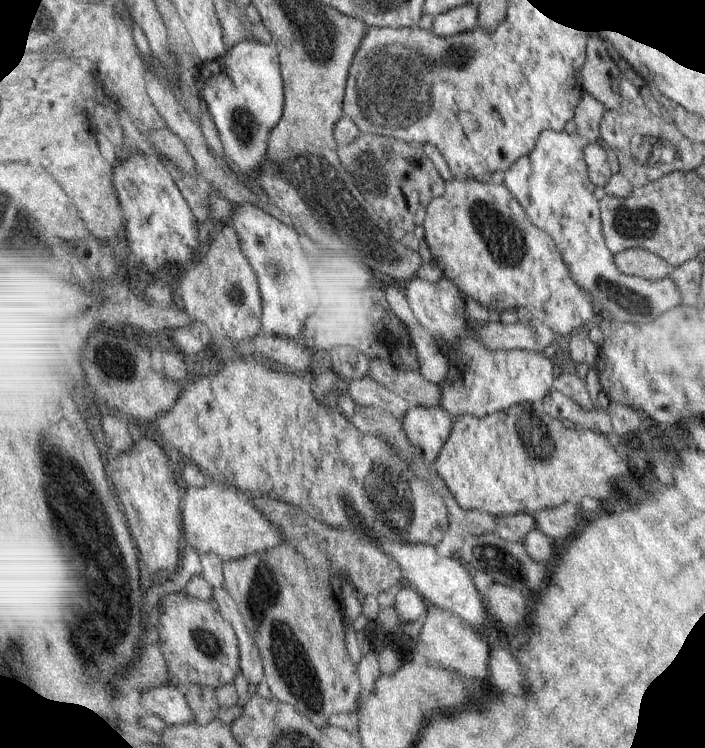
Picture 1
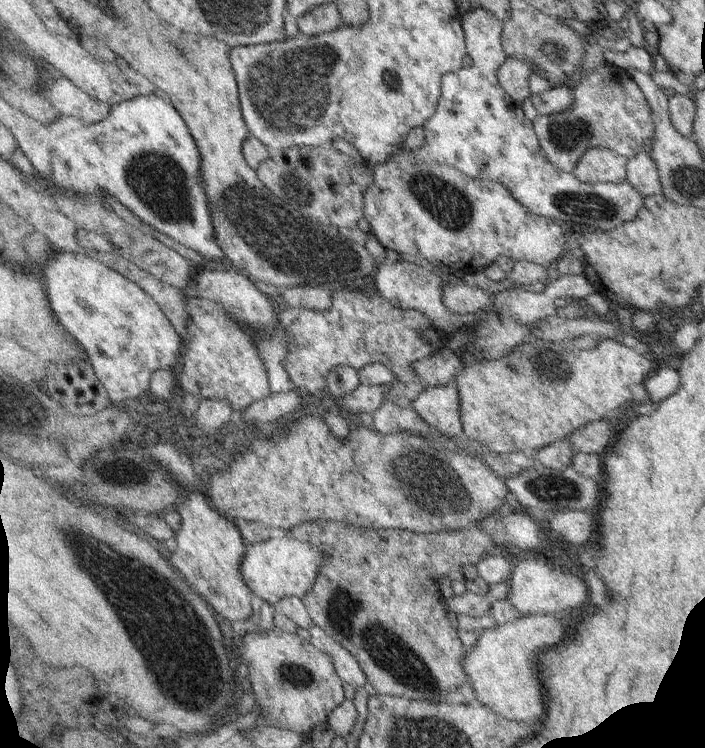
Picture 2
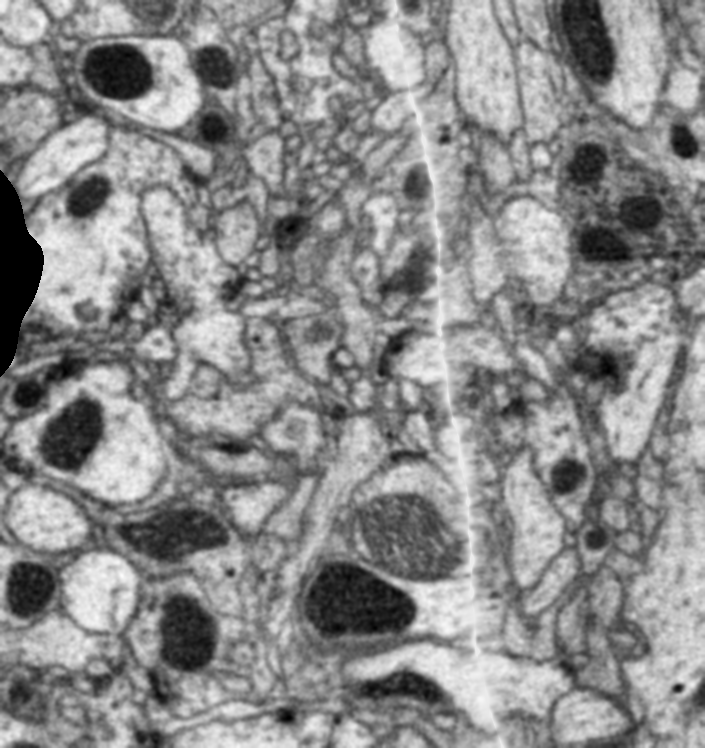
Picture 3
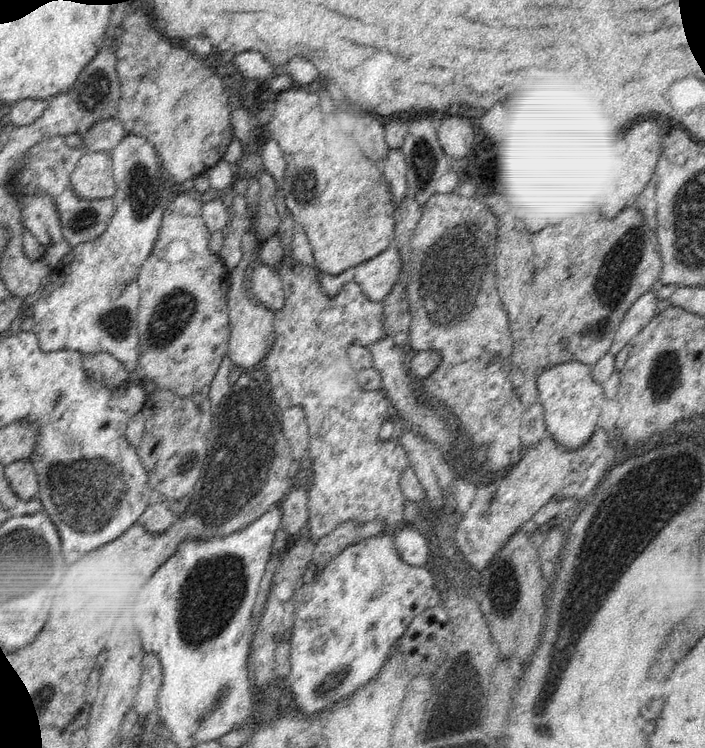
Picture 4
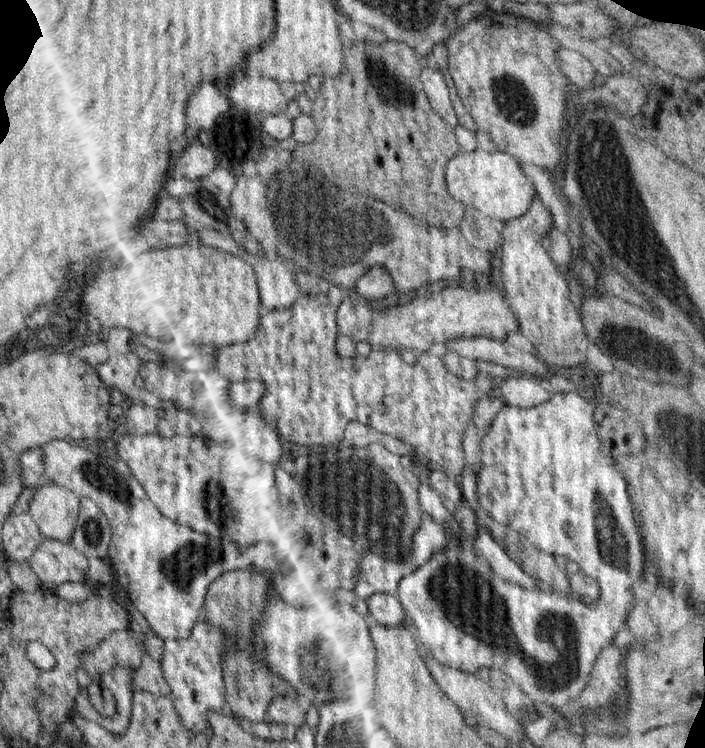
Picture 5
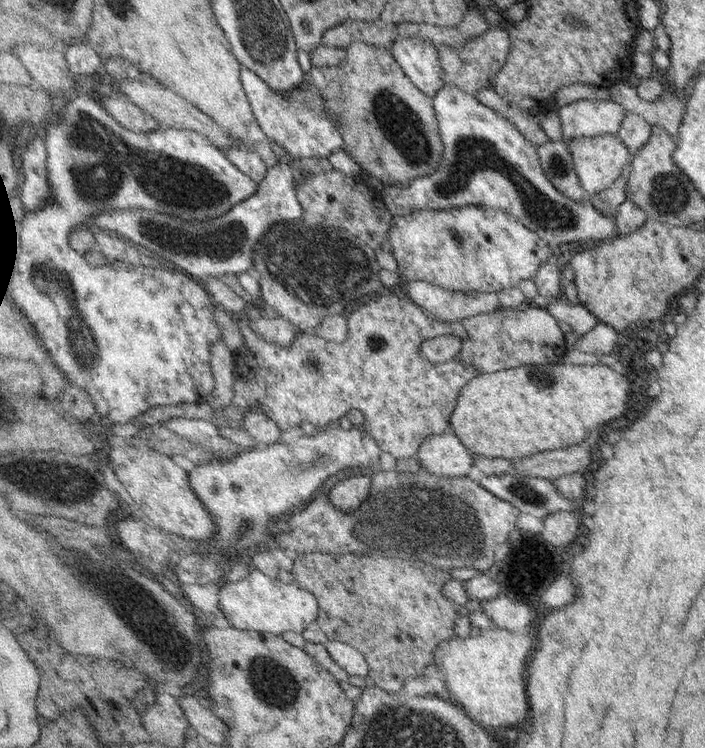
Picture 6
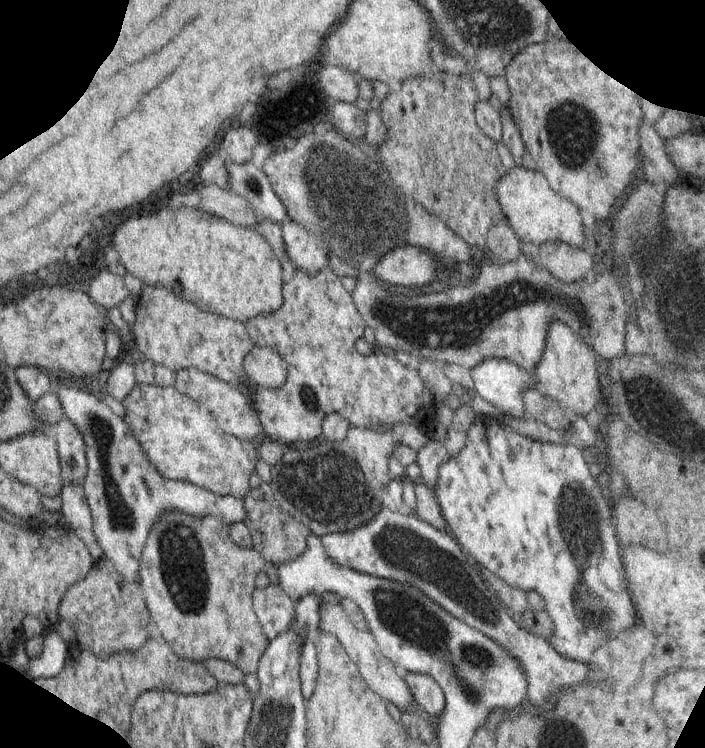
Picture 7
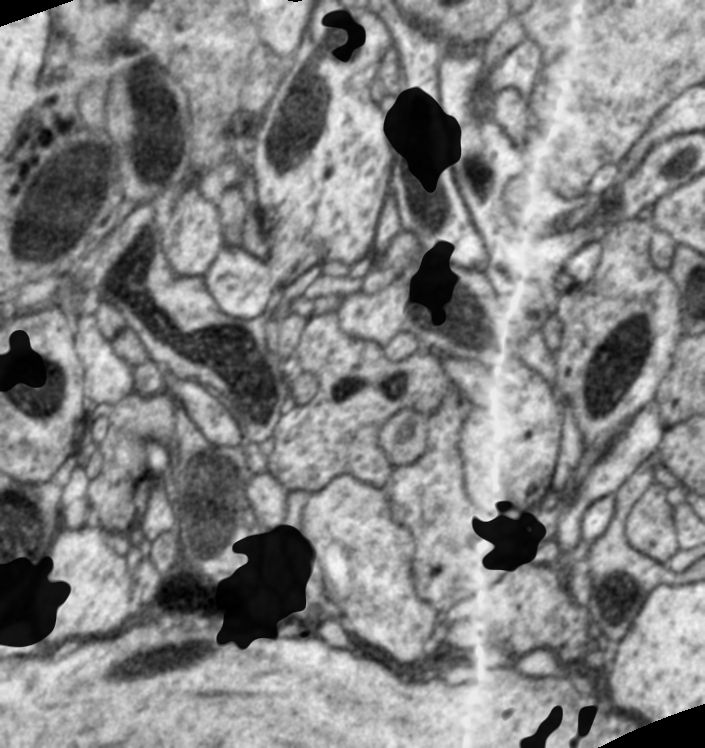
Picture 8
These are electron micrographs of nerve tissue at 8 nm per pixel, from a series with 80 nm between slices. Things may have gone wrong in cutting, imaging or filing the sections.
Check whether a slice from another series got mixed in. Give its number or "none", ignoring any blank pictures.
3

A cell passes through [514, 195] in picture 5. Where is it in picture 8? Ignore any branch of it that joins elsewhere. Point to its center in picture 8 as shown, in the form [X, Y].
[109, 378]

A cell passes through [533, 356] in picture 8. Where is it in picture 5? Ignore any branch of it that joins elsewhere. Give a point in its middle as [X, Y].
[164, 567]

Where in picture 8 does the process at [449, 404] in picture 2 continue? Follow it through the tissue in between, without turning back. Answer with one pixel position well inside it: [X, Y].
[266, 498]

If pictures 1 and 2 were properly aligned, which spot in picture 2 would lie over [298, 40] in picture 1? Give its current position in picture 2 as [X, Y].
[171, 72]

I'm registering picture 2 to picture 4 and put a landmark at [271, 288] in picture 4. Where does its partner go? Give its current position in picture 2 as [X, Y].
[454, 313]

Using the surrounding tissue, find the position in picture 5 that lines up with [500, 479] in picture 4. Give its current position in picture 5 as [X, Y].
[513, 291]

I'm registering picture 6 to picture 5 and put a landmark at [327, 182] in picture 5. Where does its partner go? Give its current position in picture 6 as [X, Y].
[422, 546]

